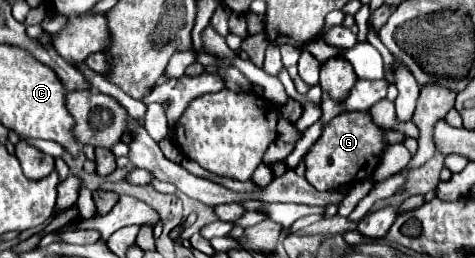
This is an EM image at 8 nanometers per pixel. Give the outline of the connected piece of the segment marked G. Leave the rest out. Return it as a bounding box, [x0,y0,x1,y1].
[304,111,386,191]

